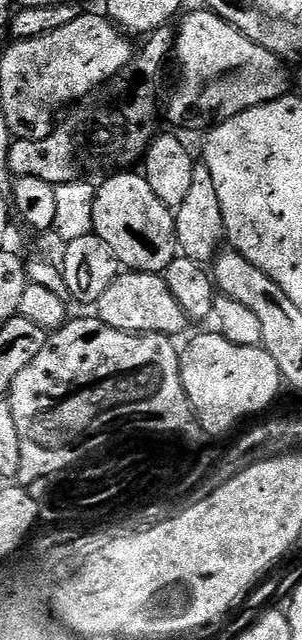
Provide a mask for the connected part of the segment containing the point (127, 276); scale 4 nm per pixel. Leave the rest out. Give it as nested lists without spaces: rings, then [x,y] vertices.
[[[125,270],[112,282],[110,289],[102,293],[100,300],[94,304],[94,311],[107,327],[135,335],[158,333],[177,337],[190,327],[186,313],[182,313],[182,305],[174,301],[174,293],[170,293],[163,274],[151,275],[145,271]]]

